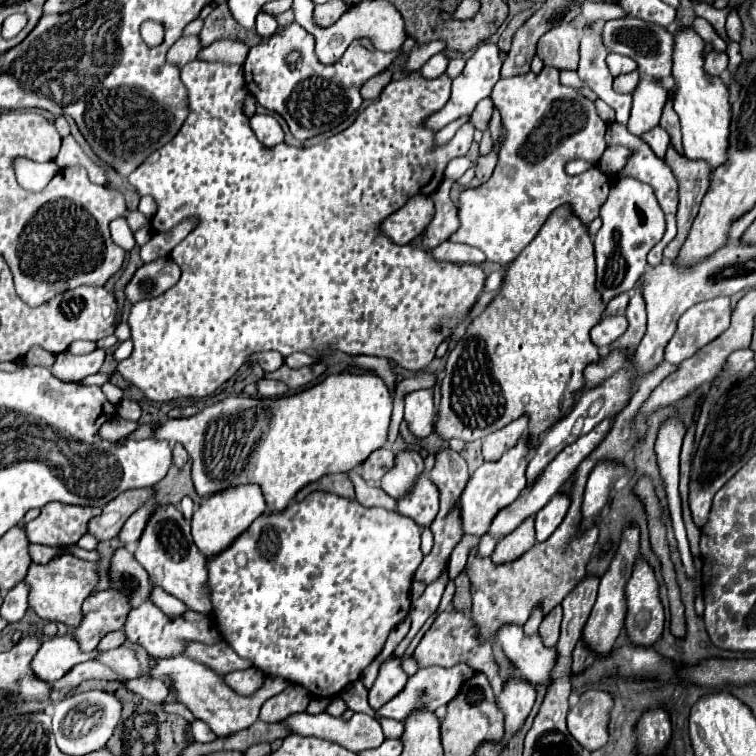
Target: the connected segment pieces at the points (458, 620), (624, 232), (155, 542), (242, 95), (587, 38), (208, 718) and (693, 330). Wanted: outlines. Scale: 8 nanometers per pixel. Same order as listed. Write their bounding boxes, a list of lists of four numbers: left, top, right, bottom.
[[413,610,497,680],[595,178,665,302],[133,504,211,616],[117,60,485,402],[579,30,631,124],[149,656,287,736],[665,296,731,364]]

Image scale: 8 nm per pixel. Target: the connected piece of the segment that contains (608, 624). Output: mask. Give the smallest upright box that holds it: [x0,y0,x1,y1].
[583,526,639,656]

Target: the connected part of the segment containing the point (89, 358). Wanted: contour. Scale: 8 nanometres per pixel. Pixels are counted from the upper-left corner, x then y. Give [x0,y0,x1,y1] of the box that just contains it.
[51,350,105,382]

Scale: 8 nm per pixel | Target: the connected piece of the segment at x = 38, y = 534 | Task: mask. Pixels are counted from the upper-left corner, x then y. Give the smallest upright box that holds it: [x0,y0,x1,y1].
[23,502,101,544]

